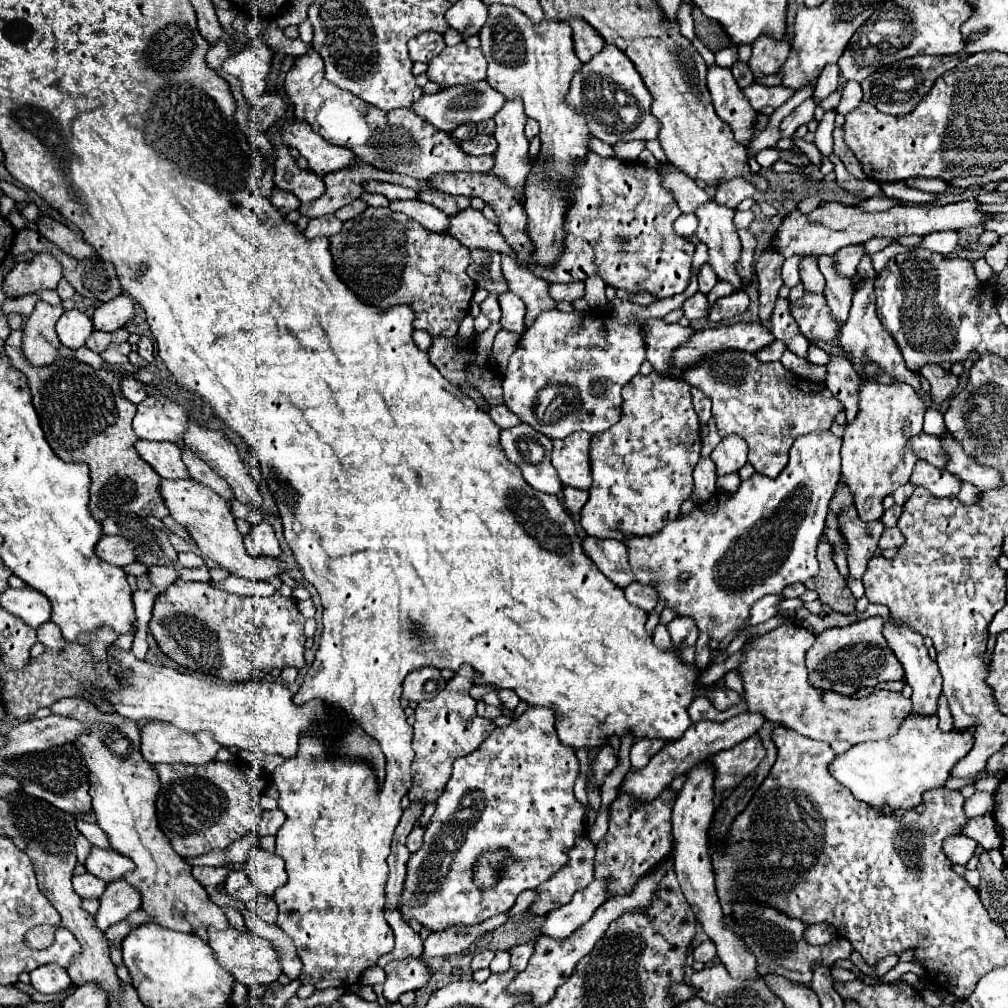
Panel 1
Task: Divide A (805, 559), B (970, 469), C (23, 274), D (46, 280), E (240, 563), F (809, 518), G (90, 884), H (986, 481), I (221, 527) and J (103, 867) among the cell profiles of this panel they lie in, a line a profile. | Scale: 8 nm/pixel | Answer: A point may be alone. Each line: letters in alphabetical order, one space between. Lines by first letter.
A F
B H
C D
E I
G
J

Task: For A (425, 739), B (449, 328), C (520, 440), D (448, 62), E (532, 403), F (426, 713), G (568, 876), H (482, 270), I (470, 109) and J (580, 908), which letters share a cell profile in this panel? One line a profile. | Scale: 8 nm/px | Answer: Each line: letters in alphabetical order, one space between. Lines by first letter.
A F
B
C
D
E
G
H
I
J

